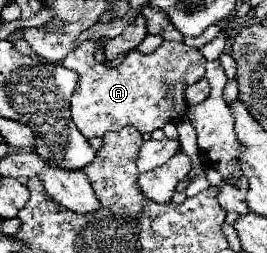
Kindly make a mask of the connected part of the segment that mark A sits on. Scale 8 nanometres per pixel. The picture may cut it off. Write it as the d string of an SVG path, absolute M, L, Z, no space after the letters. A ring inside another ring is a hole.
M84 40L66 58L64 66L78 72L80 80L72 94L72 120L86 138L102 138L106 132L118 132L124 126L136 126L138 132L152 132L166 122L176 122L186 112L184 86L204 76L206 58L200 50L182 42L164 40L152 54L130 52L116 68L100 64L94 58L96 40Z

